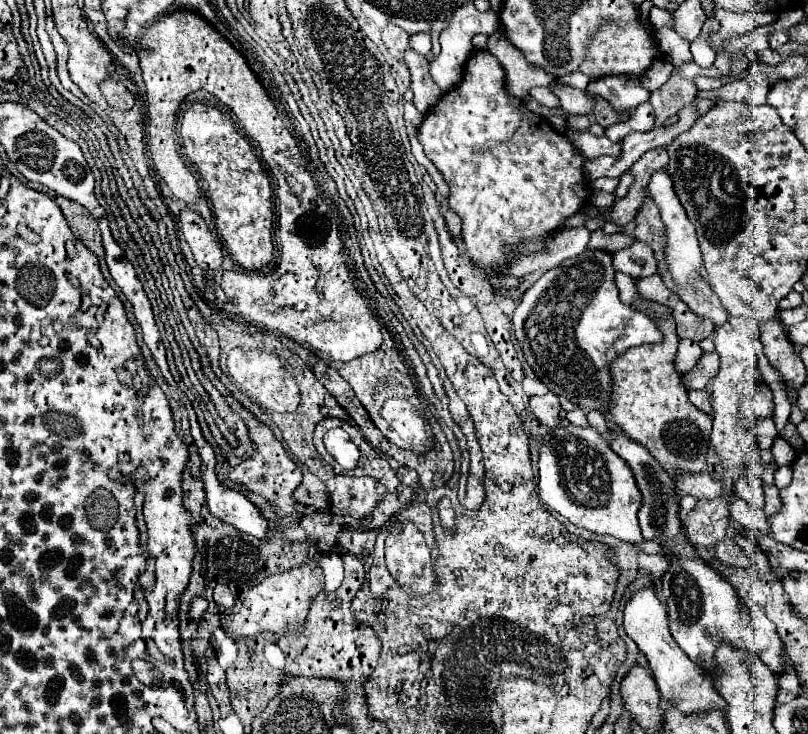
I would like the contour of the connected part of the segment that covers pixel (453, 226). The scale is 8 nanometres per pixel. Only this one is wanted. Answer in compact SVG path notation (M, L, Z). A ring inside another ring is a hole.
M445 211L445 221L447 221L447 229L453 235L453 239L461 237L461 217L455 211Z

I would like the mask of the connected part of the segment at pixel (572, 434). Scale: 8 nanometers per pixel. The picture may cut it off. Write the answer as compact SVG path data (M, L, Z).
M555 427L539 447L539 497L573 525L597 535L613 535L629 543L643 543L637 523L641 491L629 465L609 447L601 433L587 427Z

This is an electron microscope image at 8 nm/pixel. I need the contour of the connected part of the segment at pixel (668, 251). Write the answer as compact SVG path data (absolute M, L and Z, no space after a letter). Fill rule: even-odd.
M659 169L653 173L651 181L649 181L649 193L653 197L653 201L657 203L659 211L661 211L661 219L665 223L665 235L667 235L667 247L665 247L665 259L669 263L669 271L673 273L673 279L679 285L689 285L693 283L695 275L699 273L703 259L701 259L701 251L699 251L699 241L695 235L695 227L693 223L687 219L685 209L679 203L679 197L673 189L673 179L667 173L667 169Z

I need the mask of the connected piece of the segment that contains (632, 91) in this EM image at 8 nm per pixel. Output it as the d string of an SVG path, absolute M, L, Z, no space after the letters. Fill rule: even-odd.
M625 75L593 79L587 85L587 91L597 93L603 99L607 99L619 115L633 113L637 105L649 101L649 95L651 95L647 89L641 87L637 77L625 77Z

